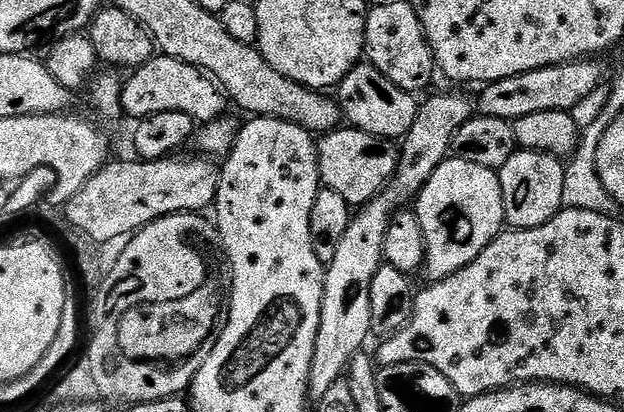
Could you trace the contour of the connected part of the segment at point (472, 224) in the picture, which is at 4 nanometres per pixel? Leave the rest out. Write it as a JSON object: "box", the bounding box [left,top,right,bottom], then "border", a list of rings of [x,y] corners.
{"box":[416,155,506,283],"border":[[[453,155],[436,167],[428,183],[418,192],[416,212],[426,244],[424,273],[434,283],[468,267],[497,239],[506,225],[504,195],[497,172]]]}

